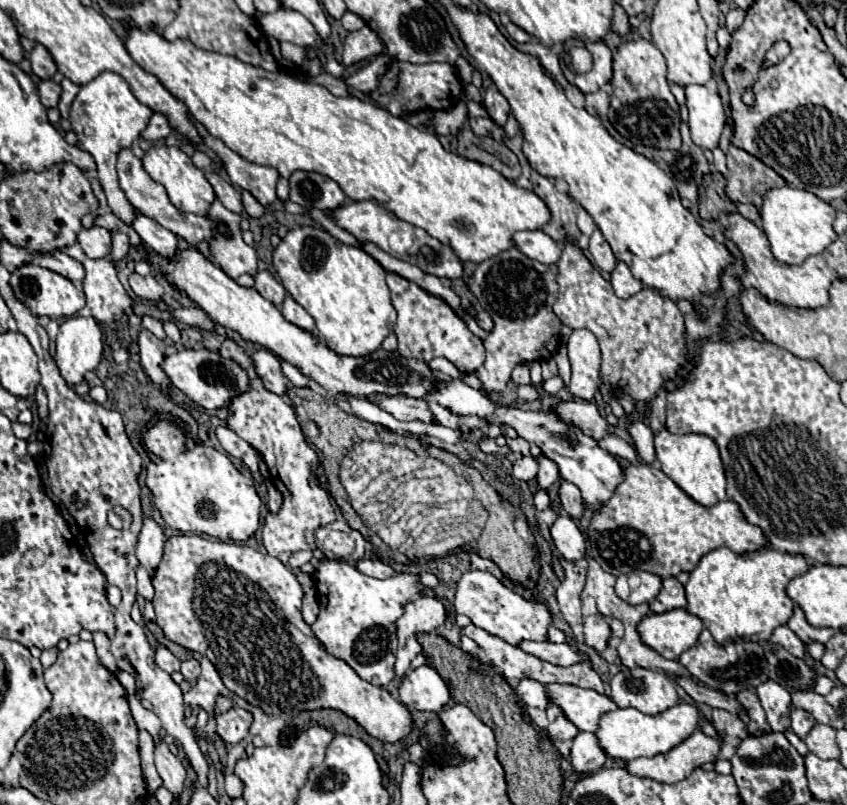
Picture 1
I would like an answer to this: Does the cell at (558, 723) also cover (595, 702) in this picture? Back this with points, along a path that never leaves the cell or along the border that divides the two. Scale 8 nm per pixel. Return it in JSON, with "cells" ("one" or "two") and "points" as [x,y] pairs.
{"cells":"two","points":[[550,702],[555,702],[558,708],[561,708],[562,712],[565,713],[567,719],[574,723],[580,731]]}

